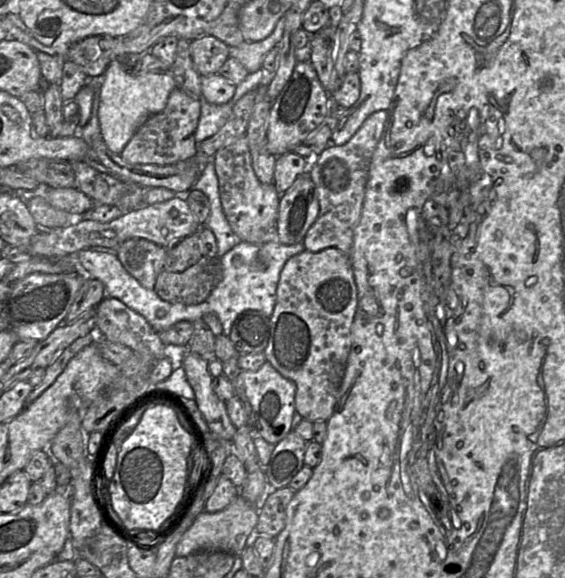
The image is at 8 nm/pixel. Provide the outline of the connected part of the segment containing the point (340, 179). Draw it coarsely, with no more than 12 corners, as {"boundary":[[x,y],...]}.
{"boundary":[[371,114],[311,161],[305,250],[351,254],[386,121]]}

